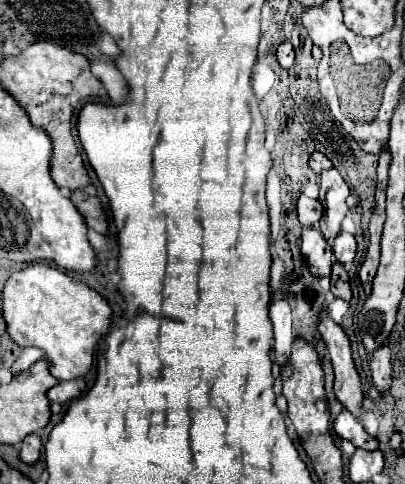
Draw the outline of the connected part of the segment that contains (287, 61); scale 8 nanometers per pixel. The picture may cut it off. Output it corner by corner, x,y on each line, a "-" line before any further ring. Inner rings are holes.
284,41
278,51
276,51
276,57
278,57
278,63
284,67
284,69
290,69
292,63
294,63
294,49
288,41

